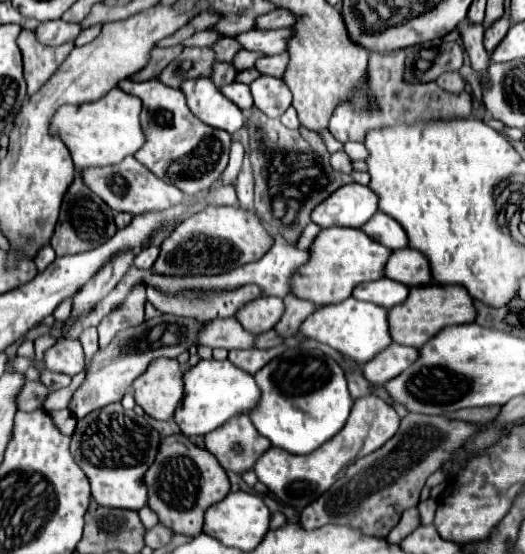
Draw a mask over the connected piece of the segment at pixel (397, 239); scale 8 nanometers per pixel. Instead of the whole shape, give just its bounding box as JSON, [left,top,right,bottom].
[361,212,409,250]

